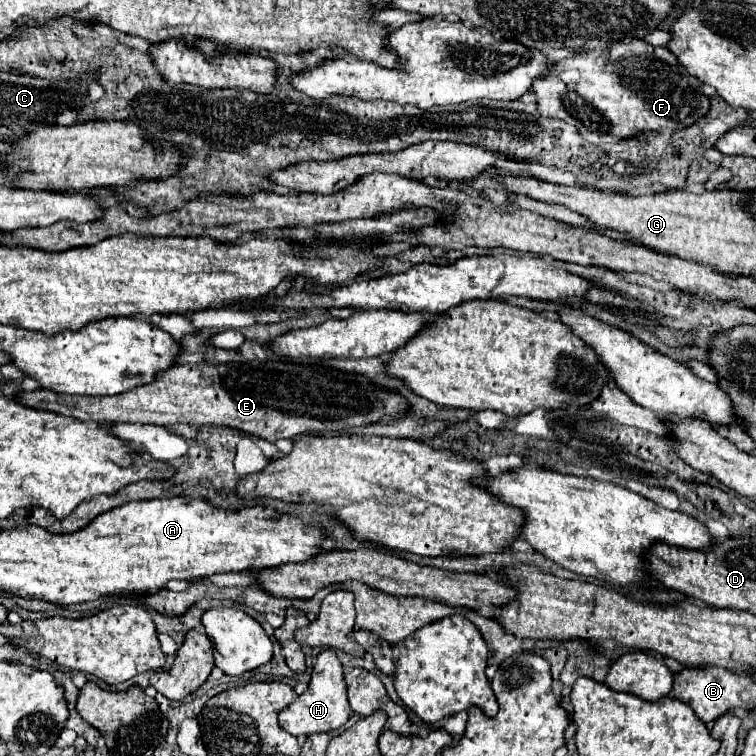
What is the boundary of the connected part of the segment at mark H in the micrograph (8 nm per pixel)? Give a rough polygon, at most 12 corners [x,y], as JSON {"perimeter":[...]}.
{"perimeter":[[317,656],[309,690],[279,712],[293,736],[333,732],[353,714],[343,666]]}

